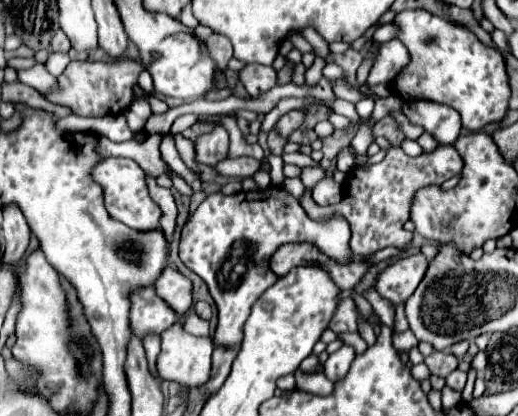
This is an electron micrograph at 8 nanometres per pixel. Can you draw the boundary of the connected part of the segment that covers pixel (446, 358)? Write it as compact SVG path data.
M433 351L429 357L425 357L425 365L429 367L429 371L433 375L447 377L451 371L457 369L459 359L455 355L451 355L449 351Z

